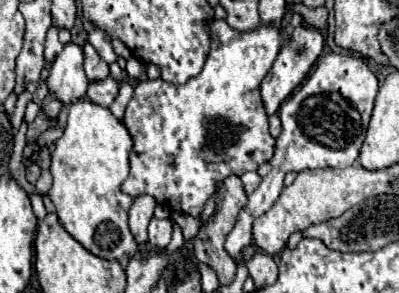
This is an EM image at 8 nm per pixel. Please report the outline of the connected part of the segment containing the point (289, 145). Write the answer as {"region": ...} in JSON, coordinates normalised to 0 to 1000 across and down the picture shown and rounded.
{"region":[[[822,181],[797,201],[772,270],[702,358],[707,454],[692,474],[682,536],[682,584],[657,611],[652,638],[622,666],[622,700],[602,720],[586,782],[571,795],[561,850],[596,898],[612,843],[632,823],[632,761],[667,727],[712,645],[712,604],[727,584],[812,577],[812,570],[877,570],[892,556],[917,440],[932,399],[937,345],[947,324],[947,270],[902,195]]]}

